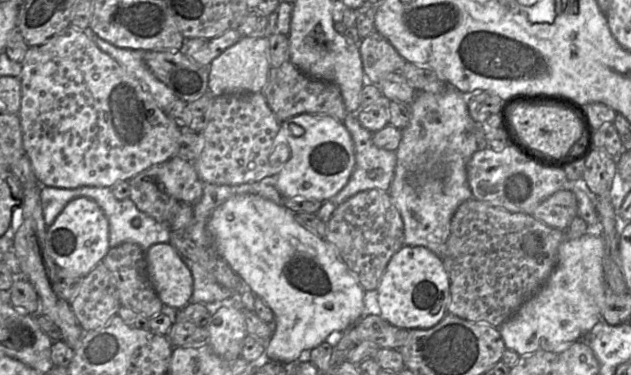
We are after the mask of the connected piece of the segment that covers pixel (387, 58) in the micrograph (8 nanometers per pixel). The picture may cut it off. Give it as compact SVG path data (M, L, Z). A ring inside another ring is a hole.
M373 30L359 42L366 82L378 85L384 76L400 72L405 60L391 43L378 31Z

